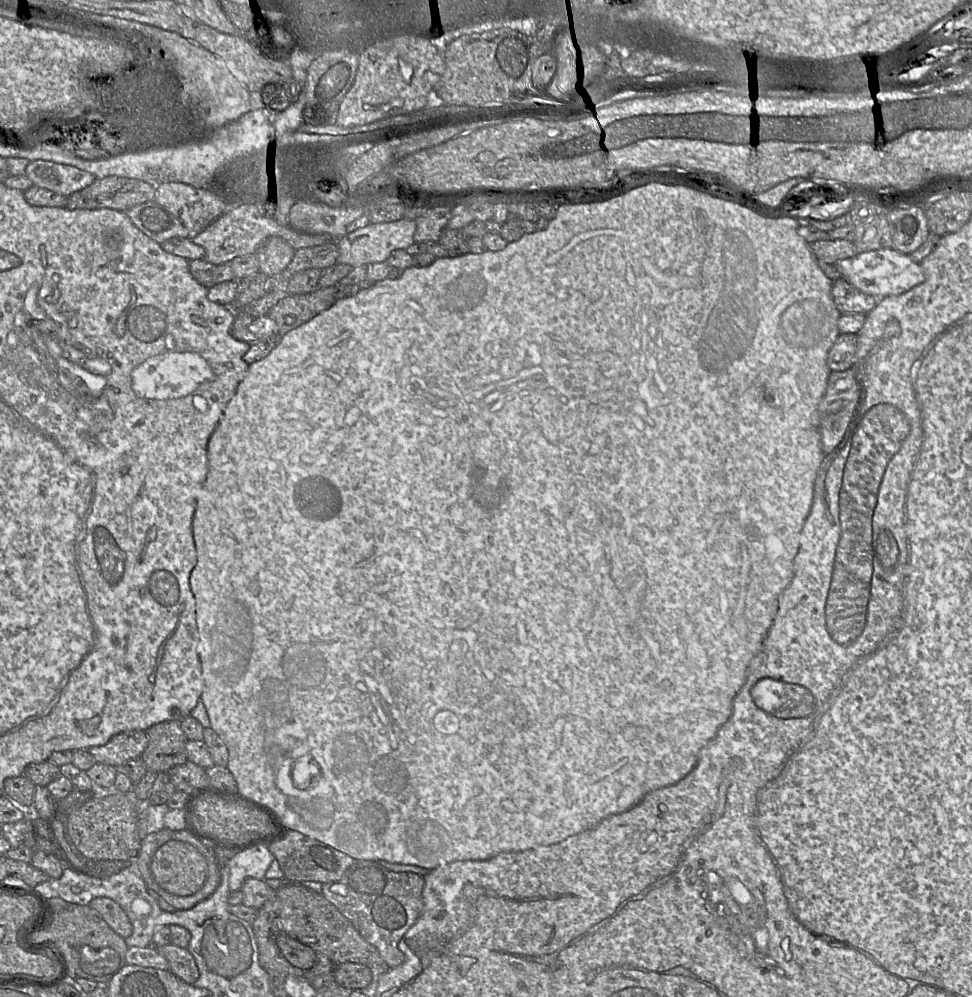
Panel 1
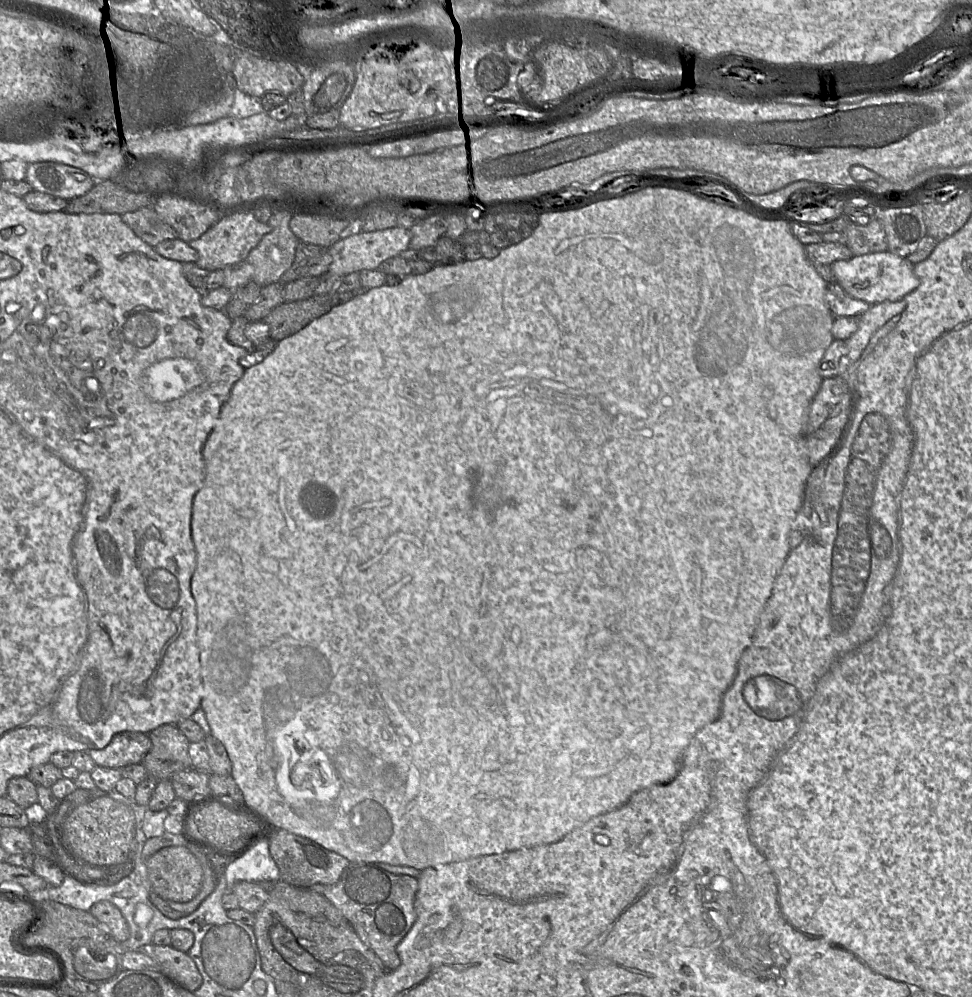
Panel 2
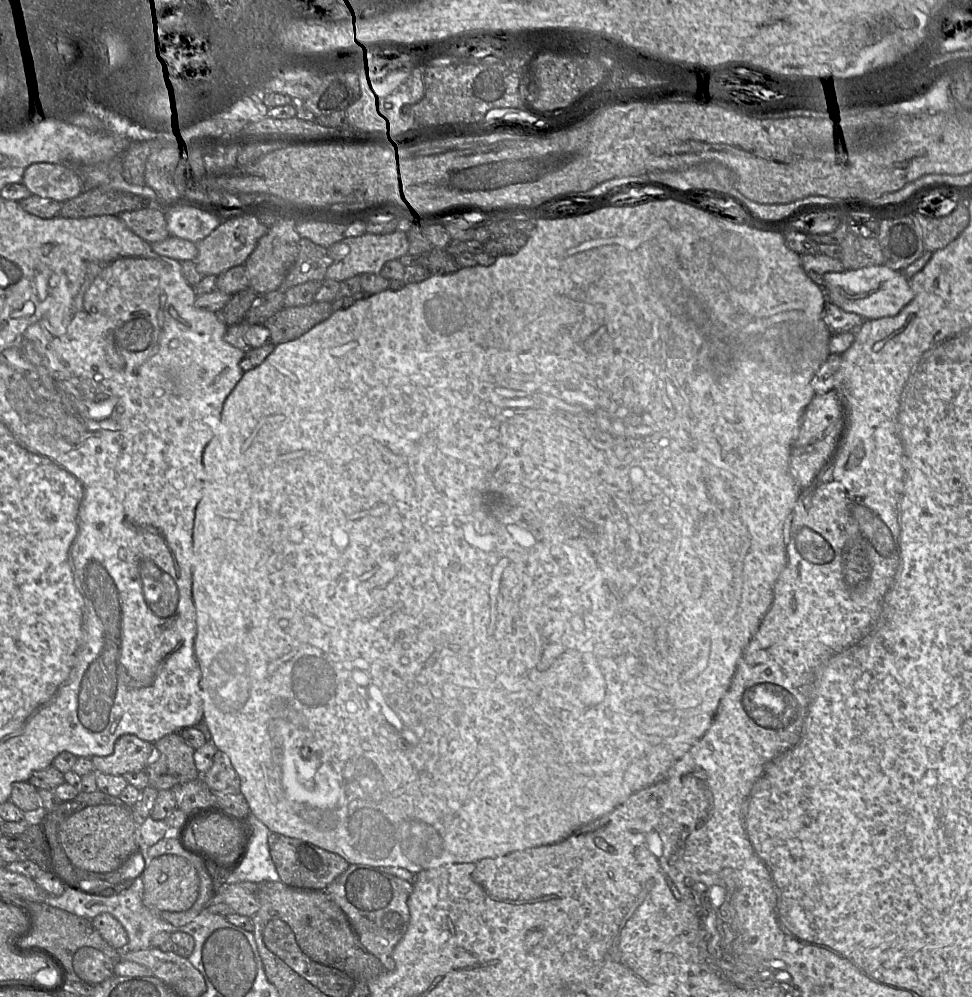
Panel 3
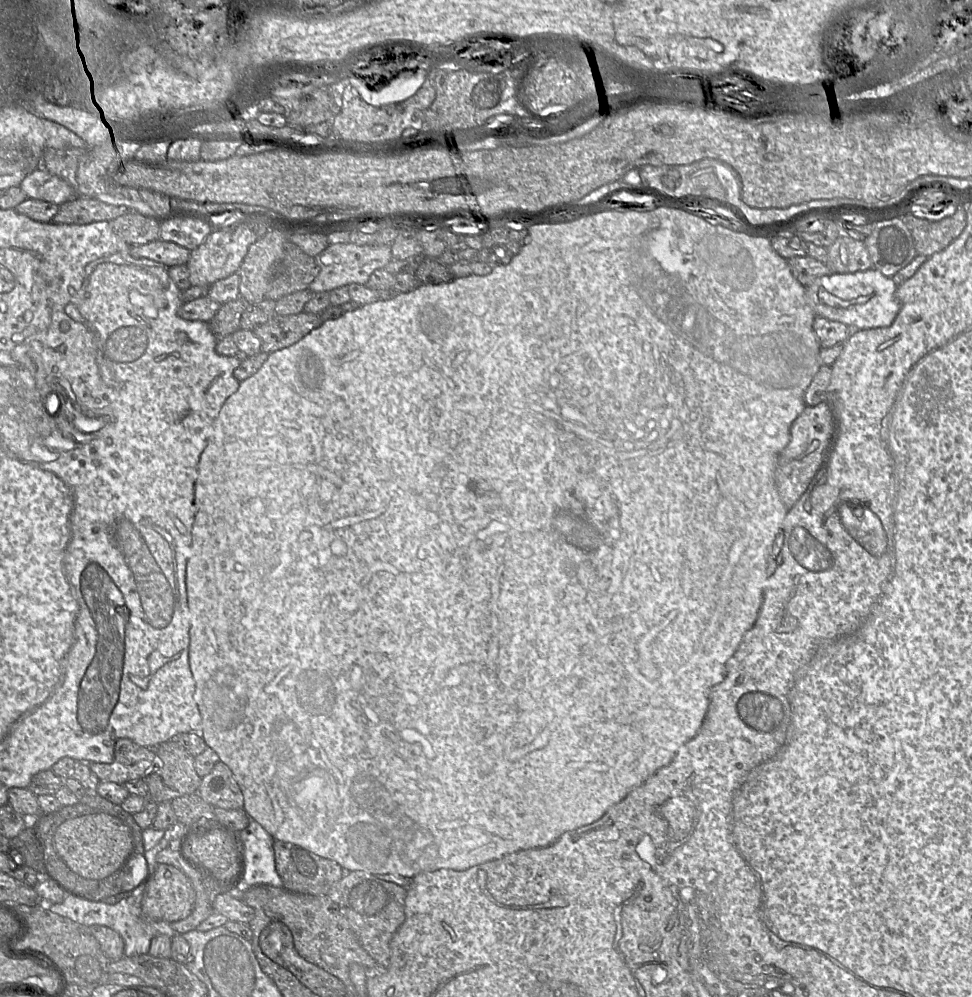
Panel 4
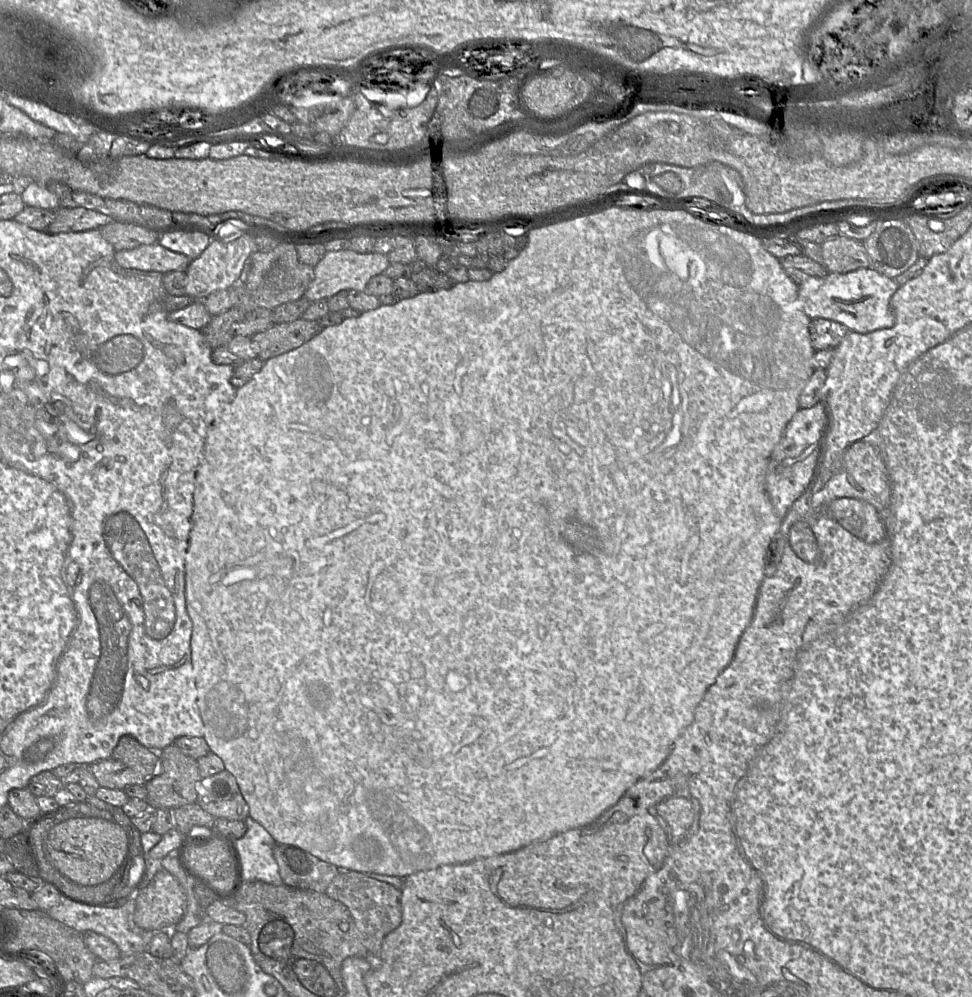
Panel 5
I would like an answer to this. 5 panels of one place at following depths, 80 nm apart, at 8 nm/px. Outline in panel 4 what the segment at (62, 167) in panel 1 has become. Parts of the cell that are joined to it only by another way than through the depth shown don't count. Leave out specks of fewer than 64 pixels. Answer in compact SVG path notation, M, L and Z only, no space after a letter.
M43 167L27 174L20 188L28 198L50 202L58 206L74 198L71 185L62 178L49 173Z

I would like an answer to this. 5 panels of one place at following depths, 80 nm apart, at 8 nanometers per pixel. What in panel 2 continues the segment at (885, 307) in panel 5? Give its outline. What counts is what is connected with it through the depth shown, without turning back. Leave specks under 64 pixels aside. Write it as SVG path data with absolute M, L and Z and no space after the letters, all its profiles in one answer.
M889 250L852 256L831 264L831 270L843 290L851 297L865 301L870 305L885 301L897 301L912 292L919 285L914 273L914 265L906 257L898 256Z

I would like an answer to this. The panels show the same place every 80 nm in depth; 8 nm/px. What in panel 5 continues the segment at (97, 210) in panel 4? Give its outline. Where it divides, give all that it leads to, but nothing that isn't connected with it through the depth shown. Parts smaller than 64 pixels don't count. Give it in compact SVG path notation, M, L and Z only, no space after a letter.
M83 207L58 208L54 212L55 218L45 230L48 234L87 231L113 222L112 217Z

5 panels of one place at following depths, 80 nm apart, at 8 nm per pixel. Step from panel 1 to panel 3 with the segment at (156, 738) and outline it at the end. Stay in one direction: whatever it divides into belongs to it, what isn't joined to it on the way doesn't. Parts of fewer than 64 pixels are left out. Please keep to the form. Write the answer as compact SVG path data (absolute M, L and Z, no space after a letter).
M179 732L163 736L154 745L155 755L145 770L157 790L172 789L202 776L195 765L195 749Z

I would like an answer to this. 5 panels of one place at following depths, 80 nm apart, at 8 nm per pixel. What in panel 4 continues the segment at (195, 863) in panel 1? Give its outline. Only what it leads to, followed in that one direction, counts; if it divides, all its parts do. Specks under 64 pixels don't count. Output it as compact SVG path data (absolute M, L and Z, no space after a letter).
M158 864L144 888L142 914L153 922L179 921L190 915L195 899L194 888L183 871Z

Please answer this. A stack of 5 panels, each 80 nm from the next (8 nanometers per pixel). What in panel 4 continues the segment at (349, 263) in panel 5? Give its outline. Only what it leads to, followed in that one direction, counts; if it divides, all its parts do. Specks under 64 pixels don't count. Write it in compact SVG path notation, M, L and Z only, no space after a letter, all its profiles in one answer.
M351 242L331 244L315 258L319 273L308 288L312 293L330 292L351 283L365 285L375 270L384 268L393 259L391 245L357 245Z

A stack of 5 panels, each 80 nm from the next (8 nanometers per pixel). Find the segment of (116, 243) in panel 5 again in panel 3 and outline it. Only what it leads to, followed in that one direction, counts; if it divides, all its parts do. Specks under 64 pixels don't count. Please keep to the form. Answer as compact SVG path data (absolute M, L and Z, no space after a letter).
M149 204L138 210L123 212L118 217L148 243L162 241L170 236L164 211Z

